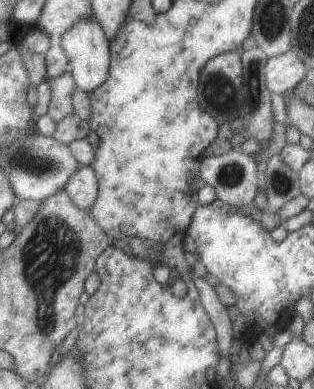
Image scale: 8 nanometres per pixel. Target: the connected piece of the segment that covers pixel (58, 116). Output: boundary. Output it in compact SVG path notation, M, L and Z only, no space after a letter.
M70 71L57 77L49 77L48 82L51 85L51 101L47 115L58 122L65 116L75 113L73 92L77 86Z

